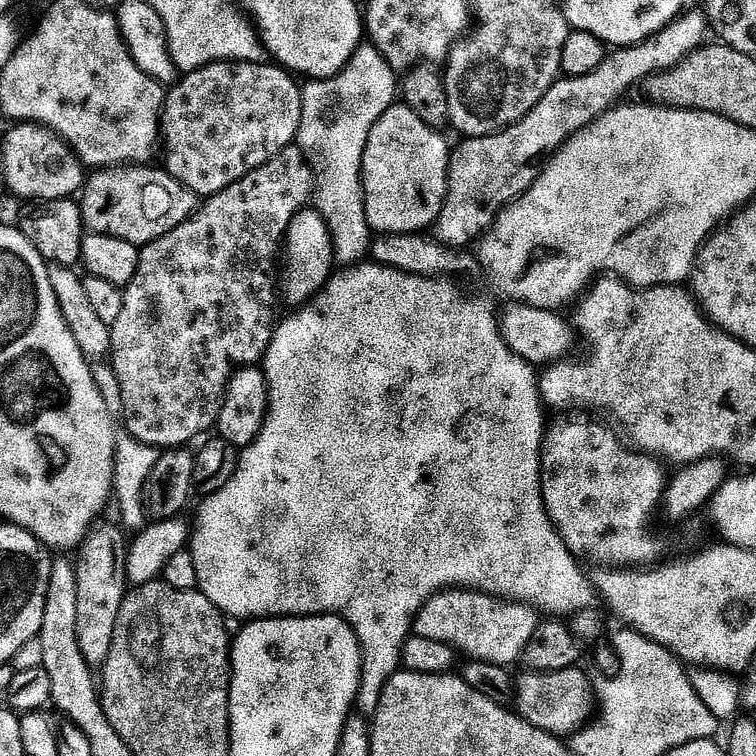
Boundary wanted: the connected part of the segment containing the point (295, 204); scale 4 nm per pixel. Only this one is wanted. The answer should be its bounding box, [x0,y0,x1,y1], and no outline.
[110,146,314,450]

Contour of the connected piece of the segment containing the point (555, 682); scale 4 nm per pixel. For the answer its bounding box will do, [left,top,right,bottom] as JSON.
[514,667,598,738]

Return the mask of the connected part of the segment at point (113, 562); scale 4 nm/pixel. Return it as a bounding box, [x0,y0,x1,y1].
[74,524,130,666]

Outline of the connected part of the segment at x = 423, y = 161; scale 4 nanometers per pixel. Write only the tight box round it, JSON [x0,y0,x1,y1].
[364,102,450,236]

